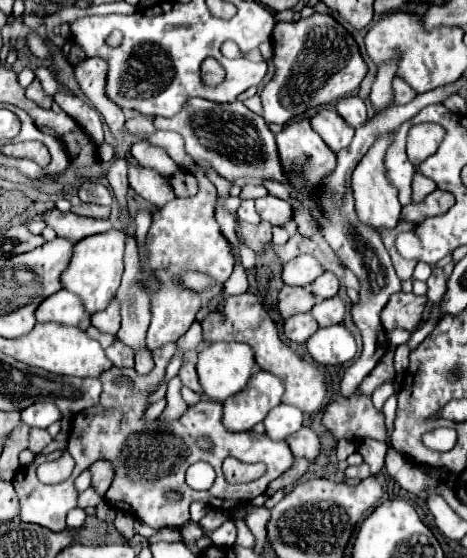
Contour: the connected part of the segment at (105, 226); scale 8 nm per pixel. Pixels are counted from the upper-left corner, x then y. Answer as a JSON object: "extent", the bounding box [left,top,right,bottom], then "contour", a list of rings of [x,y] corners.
{"extent":[43,209,113,243],"contour":[[[59,209],[45,211],[43,221],[45,225],[51,225],[59,237],[71,239],[73,243],[89,235],[97,235],[113,229],[113,223],[109,219],[89,219],[89,217],[79,217],[75,213],[61,213]]]}

